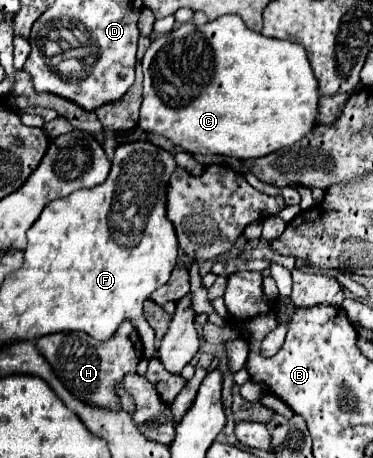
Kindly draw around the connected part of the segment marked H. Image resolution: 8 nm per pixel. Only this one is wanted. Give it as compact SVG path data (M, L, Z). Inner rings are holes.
M122 322L114 336L106 342L98 342L84 332L60 332L42 336L40 340L36 340L36 346L50 362L62 384L76 398L86 404L110 410L120 410L114 386L120 384L126 374L134 374L136 364L142 360L142 342L130 322Z

